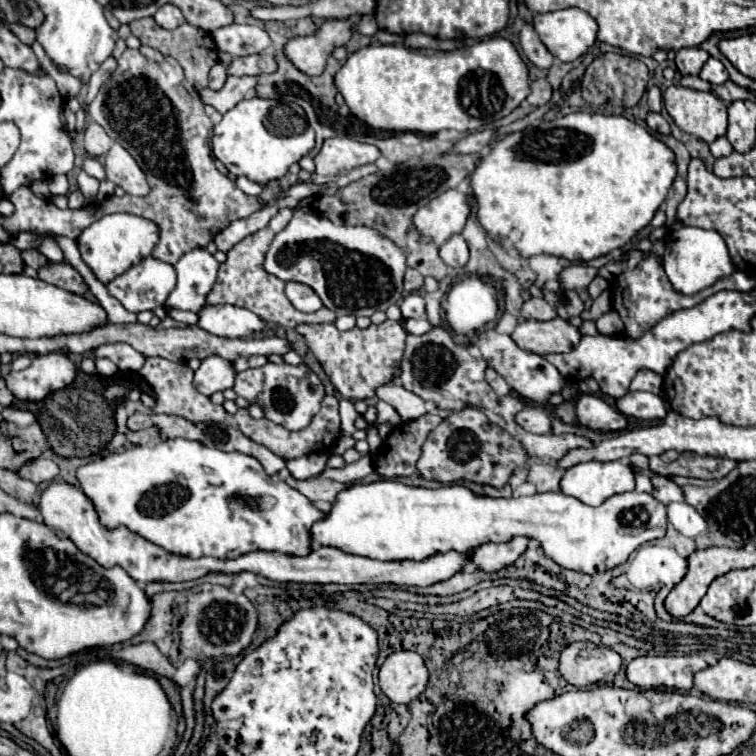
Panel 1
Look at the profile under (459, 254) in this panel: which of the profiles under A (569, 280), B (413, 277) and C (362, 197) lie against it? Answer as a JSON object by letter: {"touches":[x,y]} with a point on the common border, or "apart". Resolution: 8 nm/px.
{"A":"apart","B":"apart","C":{"touches":[442,258]}}

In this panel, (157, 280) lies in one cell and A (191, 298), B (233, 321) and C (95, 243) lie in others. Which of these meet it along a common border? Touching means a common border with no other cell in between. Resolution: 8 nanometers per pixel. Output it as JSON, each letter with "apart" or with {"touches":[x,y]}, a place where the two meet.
{"A":{"touches":[174,284]},"B":"apart","C":{"touches":[128,269]}}

